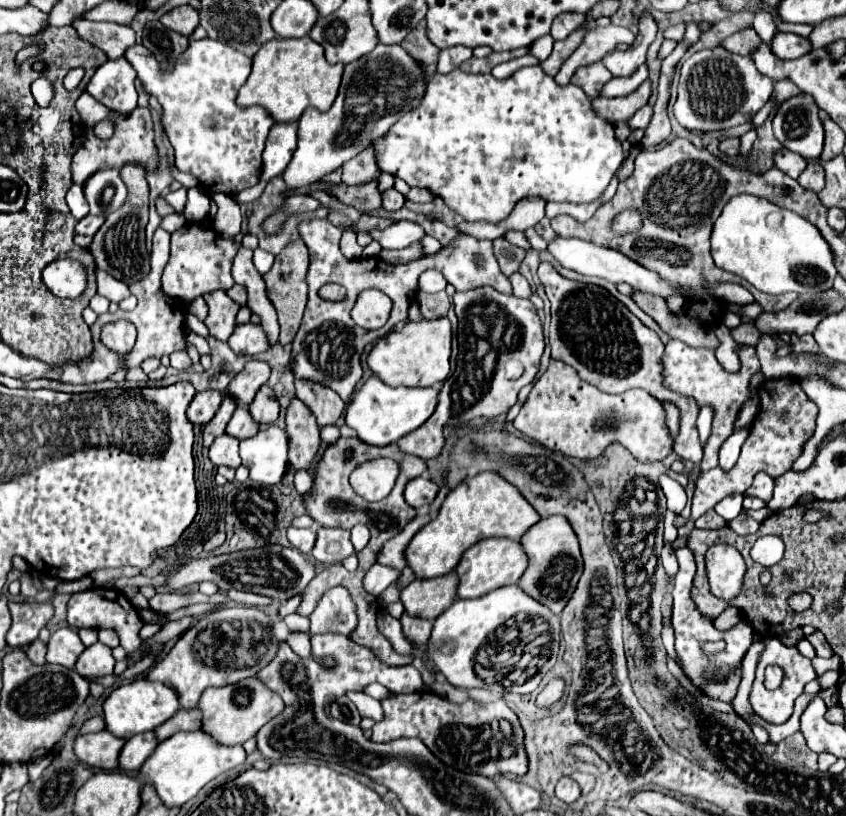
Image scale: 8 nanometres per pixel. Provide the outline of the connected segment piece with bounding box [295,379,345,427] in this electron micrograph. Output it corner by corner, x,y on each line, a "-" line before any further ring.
297,379
295,381
295,389
297,389
297,397
313,411
313,415
317,417
319,427
323,425
333,425
339,415
345,409
345,401
329,387
311,381
311,379

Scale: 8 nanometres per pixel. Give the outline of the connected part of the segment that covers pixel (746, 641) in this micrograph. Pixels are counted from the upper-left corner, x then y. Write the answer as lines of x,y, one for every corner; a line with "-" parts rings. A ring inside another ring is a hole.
689,547
675,549
675,555
679,559
679,571
675,575
675,587
673,587
673,629
675,629
675,651
681,659
683,673
697,685
701,687
707,695
713,695
723,701
731,701
735,697
737,685
741,681
741,671
739,671
739,661
743,659
743,653
748,651
752,644
753,628
745,620
740,620
735,627
721,631
713,627
711,617
703,615
697,605
691,599
691,587
693,587
693,577
695,577
695,557
-
723,639
727,643
727,649
717,655
703,655
701,653
701,643
703,641
719,641

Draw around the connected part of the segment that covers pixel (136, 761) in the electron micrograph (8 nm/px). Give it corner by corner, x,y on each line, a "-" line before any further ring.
153,733
135,735
135,739
129,739
119,753
119,769
137,771
143,765
143,761
149,757
149,753
153,753
155,747
157,747
157,739

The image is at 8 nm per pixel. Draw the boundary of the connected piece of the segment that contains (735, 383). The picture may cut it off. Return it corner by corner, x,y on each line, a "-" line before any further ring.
671,341
665,345
665,355
663,355
665,385
677,393
693,397
699,405
711,405
715,409
713,431
705,443
705,453
701,459
703,471
709,471
719,465
719,447
733,433
743,403
753,397
749,385
751,385
751,377
759,373
759,359
755,355
755,347
744,345
744,349
739,351
739,357
741,357
741,369
737,373
729,373
721,367
721,363
715,357
715,351
711,349
693,349
681,341

